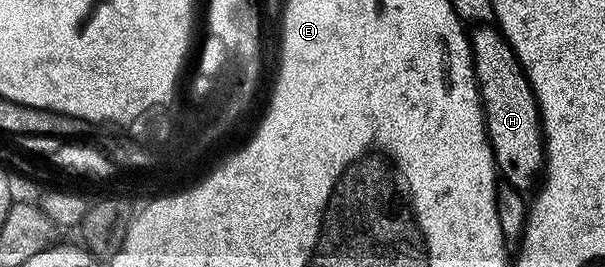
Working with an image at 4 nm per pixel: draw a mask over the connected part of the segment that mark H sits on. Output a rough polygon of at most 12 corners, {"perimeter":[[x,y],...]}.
{"perimeter":[[470,31],[483,122],[502,181],[534,191],[543,121],[503,31]]}

